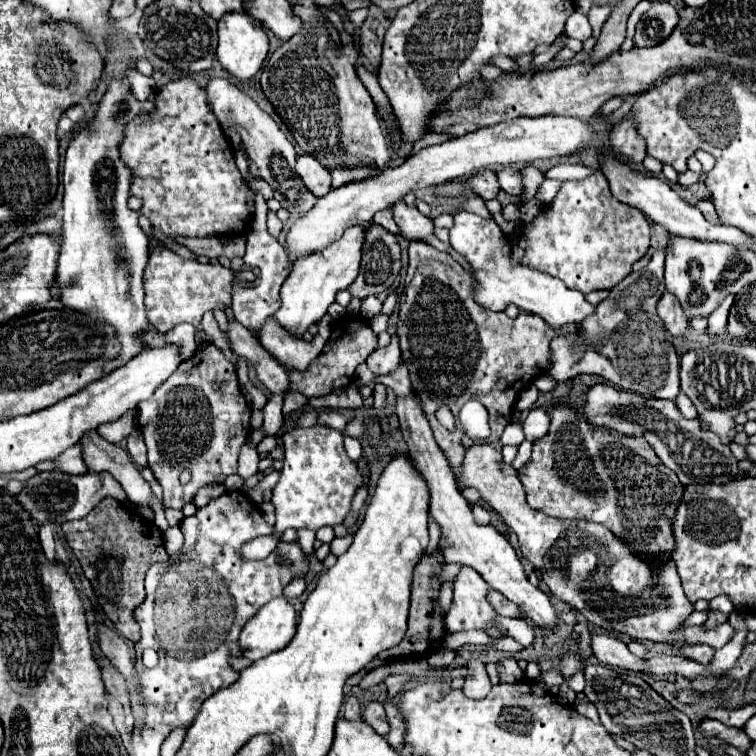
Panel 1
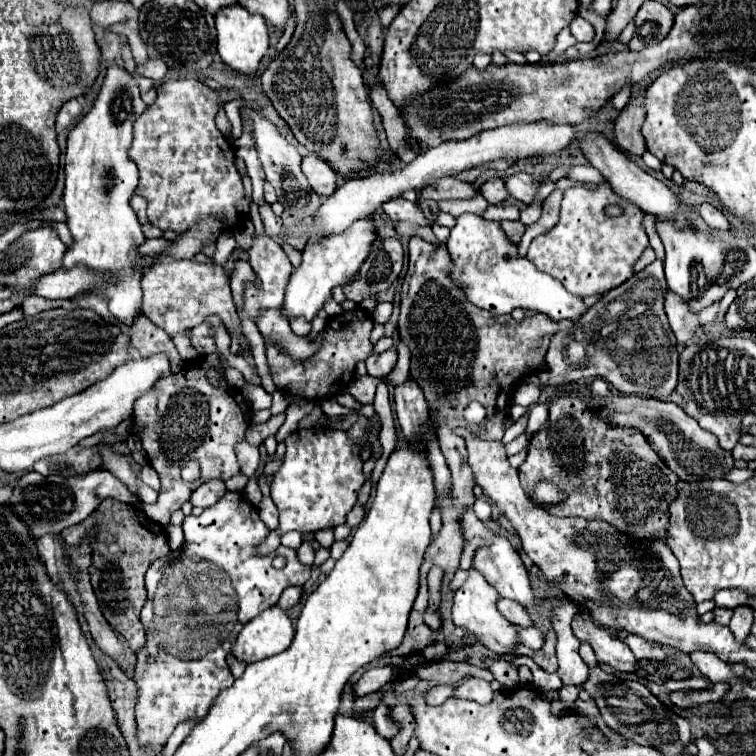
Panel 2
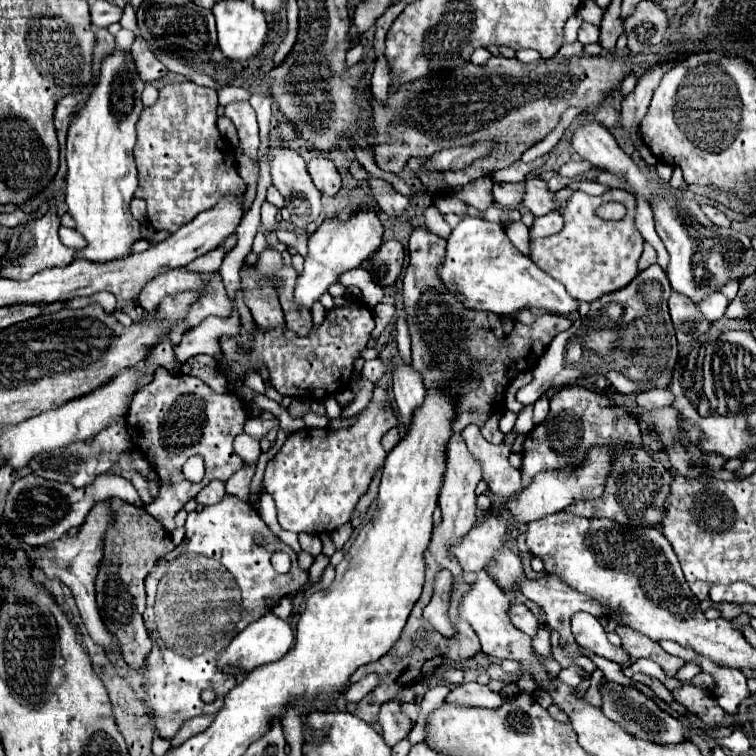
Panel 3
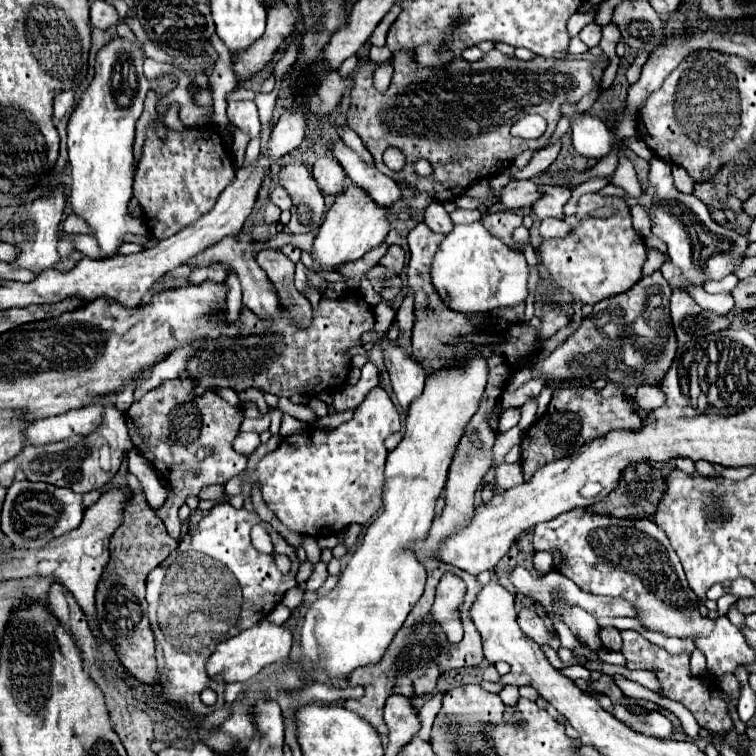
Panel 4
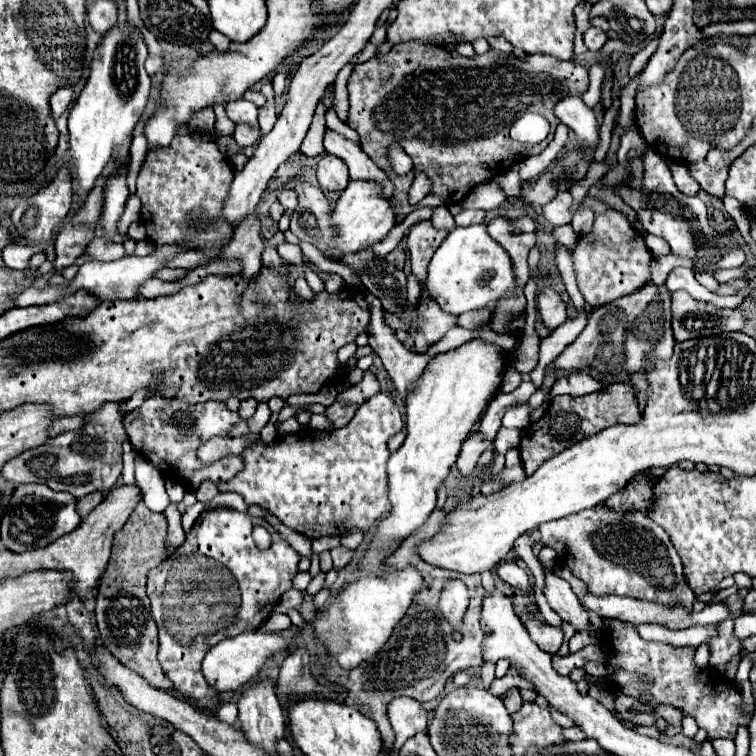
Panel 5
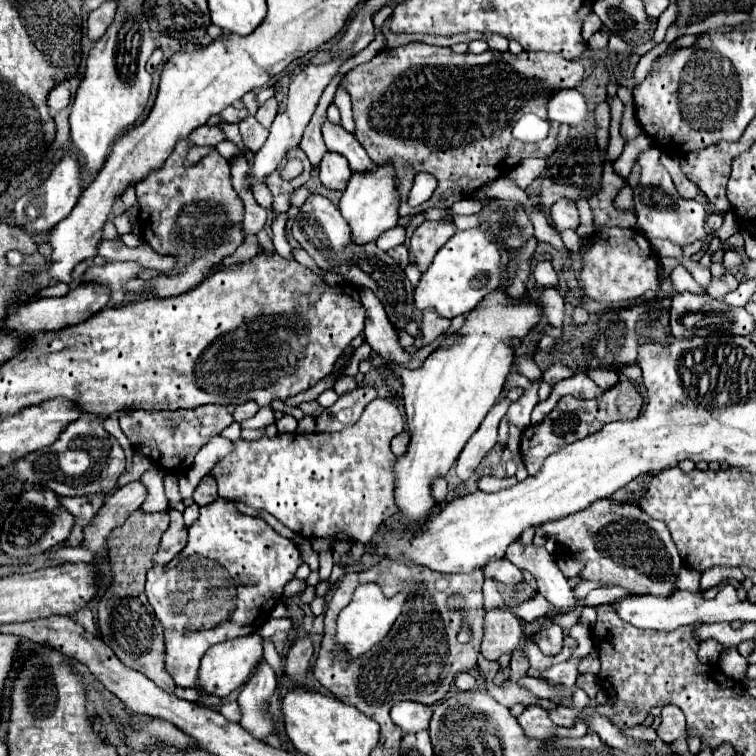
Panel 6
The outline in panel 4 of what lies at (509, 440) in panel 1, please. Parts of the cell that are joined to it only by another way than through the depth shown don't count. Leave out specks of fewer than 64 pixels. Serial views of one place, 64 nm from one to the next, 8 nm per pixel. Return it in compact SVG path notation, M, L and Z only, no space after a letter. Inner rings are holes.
M532 400L532 402L528 402L528 404L524 404L524 406L520 408L520 410L522 410L522 416L520 416L518 428L520 428L522 432L526 432L526 430L534 424L534 420L536 420L536 406L538 406L538 402Z

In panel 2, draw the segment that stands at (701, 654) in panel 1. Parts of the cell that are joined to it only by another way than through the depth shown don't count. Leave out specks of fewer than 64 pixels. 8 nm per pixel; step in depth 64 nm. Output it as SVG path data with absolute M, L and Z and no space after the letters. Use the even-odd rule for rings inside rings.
M696 650L688 654L690 660L694 662L694 666L710 678L710 682L724 682L724 680L730 680L732 684L738 680L732 672L730 672L730 666L726 662L722 662L716 654L712 652L702 652L702 650Z

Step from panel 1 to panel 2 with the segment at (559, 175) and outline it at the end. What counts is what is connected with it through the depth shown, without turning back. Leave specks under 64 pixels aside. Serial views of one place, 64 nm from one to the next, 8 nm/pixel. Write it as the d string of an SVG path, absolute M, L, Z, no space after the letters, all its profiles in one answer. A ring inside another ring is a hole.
M576 164L568 166L566 178L574 180L574 182L600 182L600 180L604 180L602 174L594 174L594 166L590 166L590 164L588 166L576 166Z

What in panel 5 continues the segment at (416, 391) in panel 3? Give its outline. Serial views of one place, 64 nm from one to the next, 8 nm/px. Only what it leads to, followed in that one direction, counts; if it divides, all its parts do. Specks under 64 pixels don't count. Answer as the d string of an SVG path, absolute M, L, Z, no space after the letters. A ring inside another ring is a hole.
M366 292L366 300L372 312L372 320L368 324L368 344L372 346L372 350L380 356L384 368L388 370L396 392L402 400L408 398L408 394L412 392L412 386L418 382L418 378L422 376L428 360L432 358L432 354L416 354L410 352L402 346L400 340L396 340L392 328L388 328L382 320L382 304L376 300L376 296L372 296L370 292Z

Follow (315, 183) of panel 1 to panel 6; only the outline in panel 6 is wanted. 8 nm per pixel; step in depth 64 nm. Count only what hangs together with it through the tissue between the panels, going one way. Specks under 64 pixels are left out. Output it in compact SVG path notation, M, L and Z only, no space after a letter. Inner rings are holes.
M326 152L320 162L320 182L330 190L344 190L352 172L340 154Z

